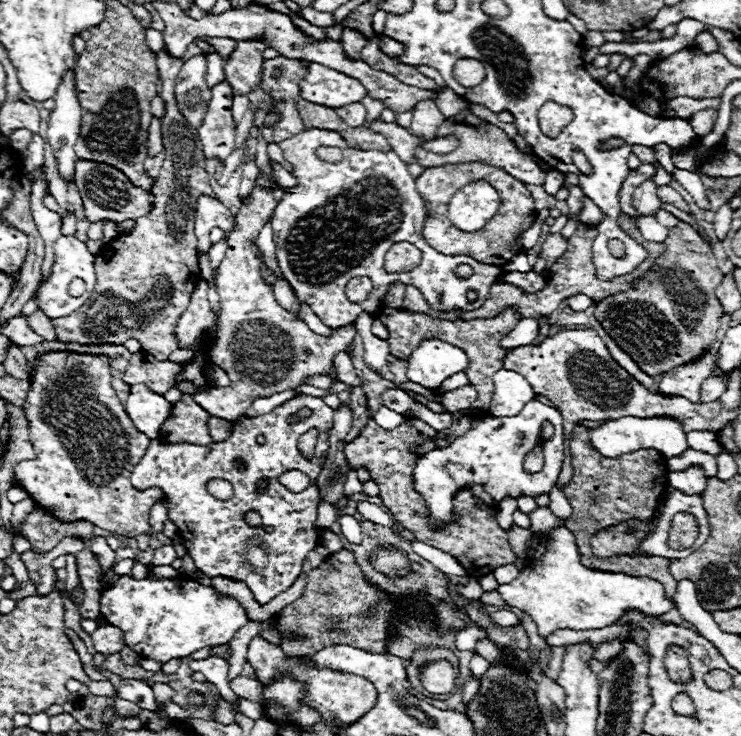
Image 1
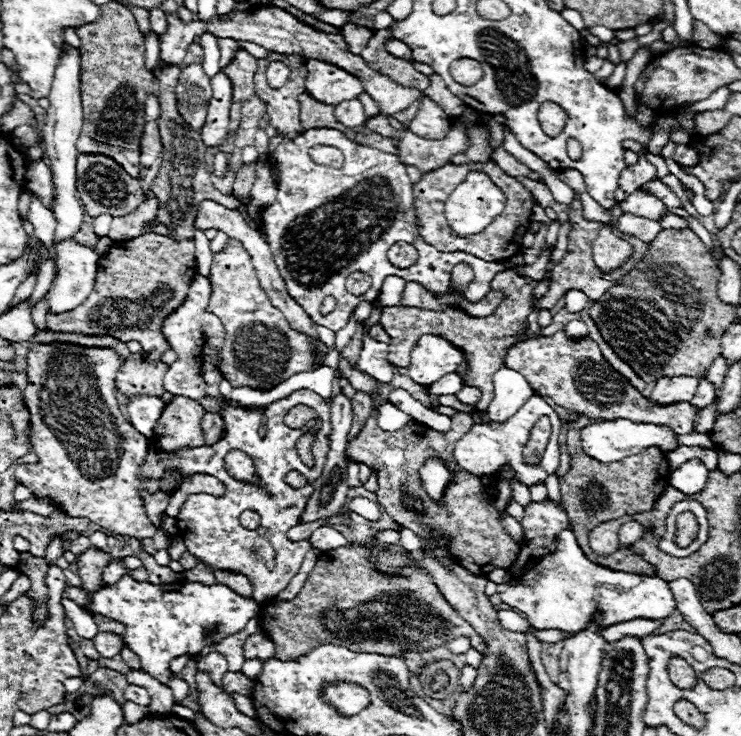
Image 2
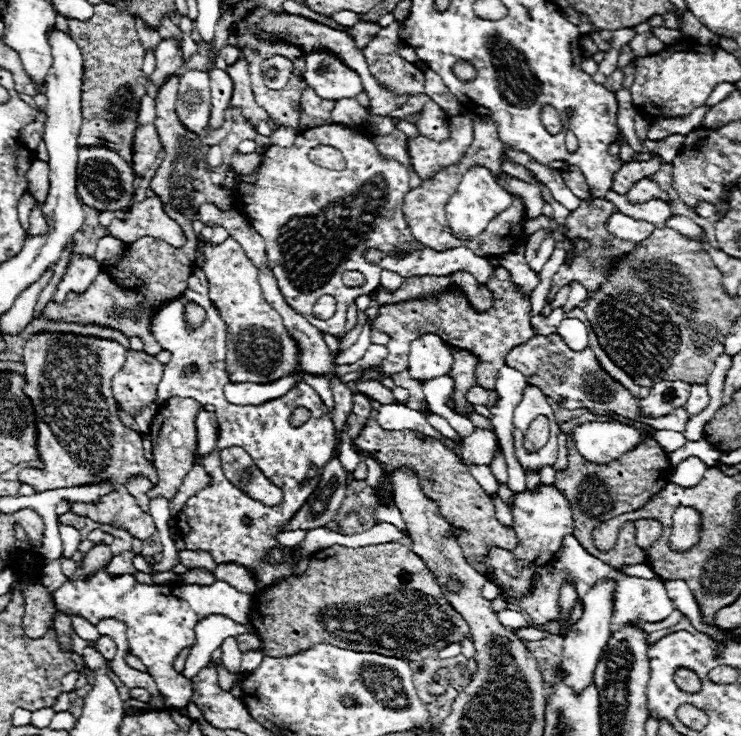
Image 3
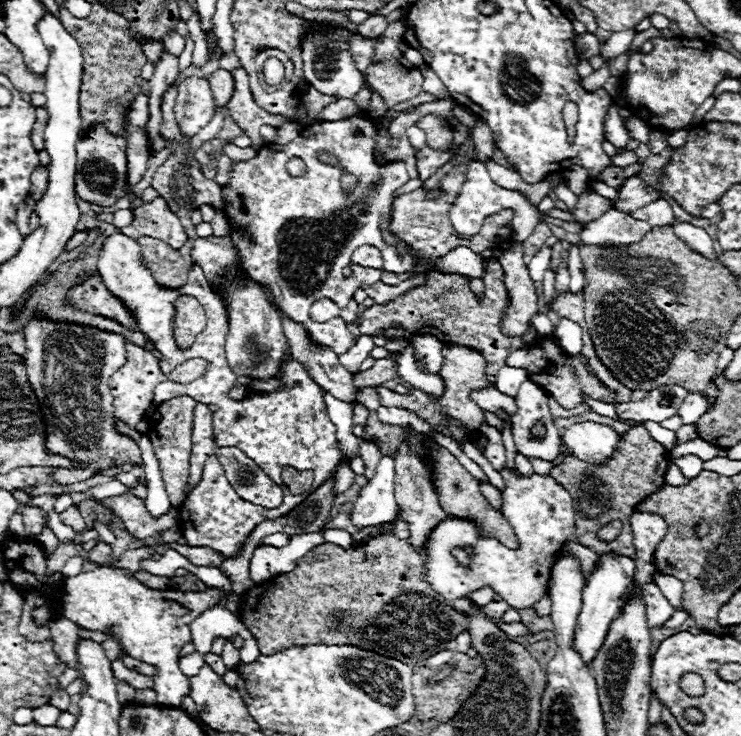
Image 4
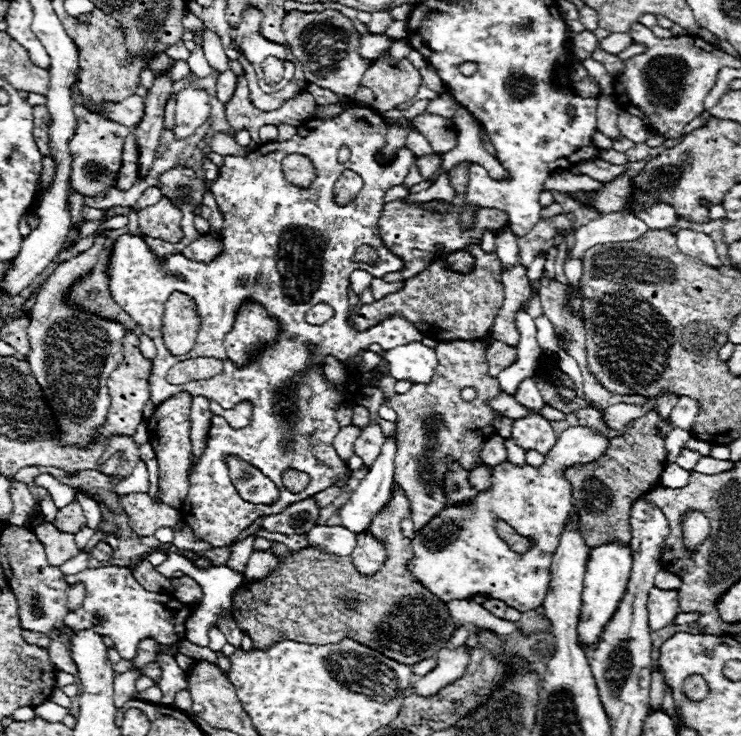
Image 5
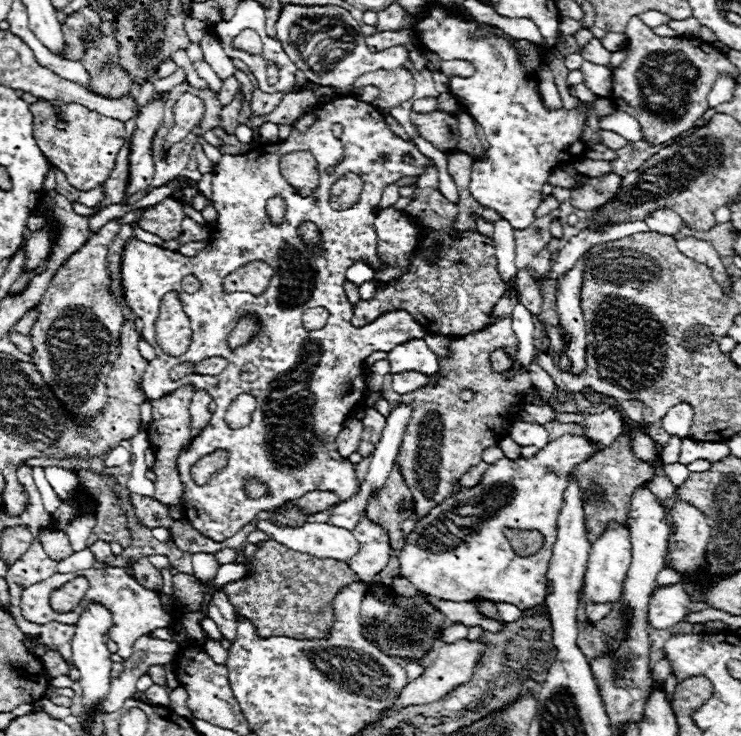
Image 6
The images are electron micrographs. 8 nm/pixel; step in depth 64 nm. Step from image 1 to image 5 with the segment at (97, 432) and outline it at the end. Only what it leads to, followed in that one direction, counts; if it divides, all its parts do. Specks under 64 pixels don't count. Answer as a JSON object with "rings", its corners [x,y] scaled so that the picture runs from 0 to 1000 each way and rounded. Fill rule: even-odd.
{"rings":[[[143,313],[121,340],[78,359],[76,370],[65,378],[62,389],[49,405],[49,413],[40,421],[40,481],[35,489],[76,568],[84,606],[119,606],[127,598],[127,590],[140,576],[148,554],[143,516],[165,492],[167,446],[157,438],[135,435],[116,424],[97,421],[84,410],[86,394],[132,356],[132,345],[140,337],[140,323],[146,315],[148,313]],[[170,671],[162,674],[159,682],[173,701],[175,717],[186,728],[205,728],[213,717],[235,717],[243,709],[238,690],[208,685],[197,671]]]}

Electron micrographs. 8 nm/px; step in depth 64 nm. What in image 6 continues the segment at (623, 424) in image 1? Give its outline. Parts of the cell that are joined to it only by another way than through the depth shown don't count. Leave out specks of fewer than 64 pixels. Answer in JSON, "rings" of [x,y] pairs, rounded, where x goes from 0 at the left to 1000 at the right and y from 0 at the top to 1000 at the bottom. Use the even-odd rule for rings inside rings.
{"rings":[[[761,590],[753,598],[745,598],[737,609],[726,614],[723,622],[710,625],[686,625],[677,622],[661,630],[659,641],[653,644],[650,655],[640,663],[626,663],[610,668],[599,682],[594,682],[580,698],[559,715],[559,723],[548,728],[548,745],[540,755],[543,780],[570,804],[583,807],[596,815],[613,818],[637,818],[645,813],[656,813],[664,818],[683,818],[699,823],[704,832],[723,826],[737,813],[737,793],[740,793],[740,766],[745,755],[745,742],[750,736],[753,720],[753,698],[761,685],[761,666],[767,660],[767,644],[783,628],[796,625],[807,609],[791,592]],[[677,717],[696,717],[696,720],[726,720],[734,728],[734,742],[710,758],[696,755],[677,726]]]}

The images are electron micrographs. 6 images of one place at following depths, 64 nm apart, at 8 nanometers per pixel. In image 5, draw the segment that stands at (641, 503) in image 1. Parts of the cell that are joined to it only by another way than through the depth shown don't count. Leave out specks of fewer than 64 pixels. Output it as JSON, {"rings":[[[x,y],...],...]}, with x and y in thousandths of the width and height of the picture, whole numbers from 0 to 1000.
{"rings":[[[877,560],[862,571],[856,572],[842,590],[823,598],[818,620],[796,630],[775,630],[761,641],[761,649],[772,660],[780,720],[796,745],[812,742],[812,736],[845,742],[850,736],[848,696],[853,682],[866,677],[866,671],[880,668],[891,655],[891,644],[899,633],[899,611],[884,588],[888,563]]]}

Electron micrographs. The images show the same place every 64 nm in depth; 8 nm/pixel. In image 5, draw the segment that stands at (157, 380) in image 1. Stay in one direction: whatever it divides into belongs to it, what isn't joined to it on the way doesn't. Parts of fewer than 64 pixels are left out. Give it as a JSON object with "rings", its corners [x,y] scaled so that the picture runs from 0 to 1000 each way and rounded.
{"rings":[[[175,451],[167,457],[167,489],[165,495],[148,508],[146,514],[146,530],[151,538],[151,549],[148,549],[148,563],[138,579],[138,590],[148,598],[154,590],[181,590],[184,579],[194,571],[192,560],[197,546],[202,546],[202,503],[205,503],[205,489],[194,486],[189,473],[186,473],[186,459]]]}

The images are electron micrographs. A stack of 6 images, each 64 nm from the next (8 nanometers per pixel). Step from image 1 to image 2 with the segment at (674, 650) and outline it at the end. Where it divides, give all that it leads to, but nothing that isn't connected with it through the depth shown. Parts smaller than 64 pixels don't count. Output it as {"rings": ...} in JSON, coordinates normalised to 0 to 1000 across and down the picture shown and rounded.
{"rings":[[[904,894],[904,924],[915,932],[915,935],[934,935],[939,929],[939,916],[937,910],[928,905],[926,897],[920,894]]]}

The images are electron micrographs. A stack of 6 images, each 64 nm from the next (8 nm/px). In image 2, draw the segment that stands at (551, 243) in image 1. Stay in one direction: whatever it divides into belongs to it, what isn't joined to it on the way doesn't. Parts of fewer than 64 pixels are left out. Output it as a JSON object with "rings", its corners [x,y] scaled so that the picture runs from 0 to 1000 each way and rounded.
{"rings":[[[734,332],[731,345],[726,348],[726,353],[723,353],[721,359],[715,359],[715,361],[696,364],[696,370],[699,370],[699,372],[707,372],[707,375],[715,375],[715,378],[721,378],[721,380],[731,380],[731,378],[737,375],[737,361],[740,361],[740,356],[742,356],[745,342],[748,342],[748,334],[737,334],[737,332]]]}

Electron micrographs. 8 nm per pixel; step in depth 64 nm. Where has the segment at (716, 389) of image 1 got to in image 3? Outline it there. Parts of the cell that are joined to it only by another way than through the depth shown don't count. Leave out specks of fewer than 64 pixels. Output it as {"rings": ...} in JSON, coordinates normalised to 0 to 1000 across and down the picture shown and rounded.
{"rings":[[[939,522],[939,524],[934,527],[934,533],[931,533],[928,546],[926,546],[923,552],[926,552],[928,563],[937,565],[937,563],[947,560],[947,557],[955,552],[955,543],[958,543],[958,538],[955,538],[955,524],[953,524],[953,522]]]}

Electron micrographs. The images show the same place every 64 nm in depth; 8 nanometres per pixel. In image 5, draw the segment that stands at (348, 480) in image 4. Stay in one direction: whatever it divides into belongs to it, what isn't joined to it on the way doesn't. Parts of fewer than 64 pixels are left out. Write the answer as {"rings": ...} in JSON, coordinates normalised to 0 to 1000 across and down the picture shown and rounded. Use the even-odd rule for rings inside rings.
{"rings":[[[474,576],[460,582],[451,596],[451,607],[466,630],[468,630],[472,620],[478,617],[478,601],[484,591],[486,584]],[[445,660],[445,663],[424,671],[424,674],[426,674],[426,679],[429,679],[432,688],[443,688],[443,685],[451,682],[451,677],[459,674],[459,671],[462,671],[462,663],[459,663],[459,660]]]}

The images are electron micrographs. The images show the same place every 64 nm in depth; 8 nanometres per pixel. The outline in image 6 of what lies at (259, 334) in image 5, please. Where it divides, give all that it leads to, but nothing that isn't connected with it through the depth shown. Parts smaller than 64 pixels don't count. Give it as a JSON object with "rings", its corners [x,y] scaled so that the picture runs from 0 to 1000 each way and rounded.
{"rings":[[[343,427],[327,432],[327,438],[321,438],[318,446],[310,451],[310,459],[305,459],[313,470],[313,476],[321,470],[332,470],[332,465],[337,465],[337,459],[343,459],[351,451],[351,443],[354,440]]]}

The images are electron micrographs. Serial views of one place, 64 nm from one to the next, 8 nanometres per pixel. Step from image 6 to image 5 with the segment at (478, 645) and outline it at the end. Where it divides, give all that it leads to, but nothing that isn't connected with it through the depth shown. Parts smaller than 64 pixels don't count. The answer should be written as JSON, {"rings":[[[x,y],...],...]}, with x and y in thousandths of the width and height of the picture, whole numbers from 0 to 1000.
{"rings":[[[596,880],[591,886],[591,905],[578,913],[575,918],[564,921],[559,935],[570,943],[570,946],[583,946],[588,943],[594,935],[599,935],[602,929],[613,927],[615,921],[626,918],[626,910],[629,910],[629,902],[632,902],[632,880],[618,880],[618,883],[605,883],[605,880]]]}

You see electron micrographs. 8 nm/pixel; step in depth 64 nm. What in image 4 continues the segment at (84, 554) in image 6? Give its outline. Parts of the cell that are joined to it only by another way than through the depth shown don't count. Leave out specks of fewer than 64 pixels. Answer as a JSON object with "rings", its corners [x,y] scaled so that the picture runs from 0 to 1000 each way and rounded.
{"rings":[[[100,755],[100,758],[94,758],[94,761],[86,766],[84,783],[86,783],[86,785],[94,785],[94,783],[100,783],[100,780],[108,780],[111,769],[113,769],[113,761],[111,761],[108,755]]]}

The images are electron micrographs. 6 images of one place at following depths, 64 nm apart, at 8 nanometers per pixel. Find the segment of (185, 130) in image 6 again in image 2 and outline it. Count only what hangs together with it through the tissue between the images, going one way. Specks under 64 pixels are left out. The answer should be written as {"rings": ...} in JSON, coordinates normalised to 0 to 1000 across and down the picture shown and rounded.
{"rings":[[[262,84],[246,92],[243,111],[238,117],[240,152],[262,177],[270,177],[275,171],[283,133],[283,106],[275,101],[273,87]]]}

